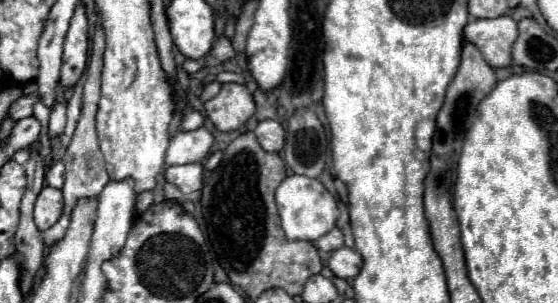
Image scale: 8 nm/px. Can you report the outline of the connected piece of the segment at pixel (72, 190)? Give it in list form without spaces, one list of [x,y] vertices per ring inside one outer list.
[[[97,25],[97,33],[95,33],[95,39],[93,39],[93,55],[91,55],[89,69],[87,69],[87,83],[83,87],[81,119],[79,119],[79,125],[75,129],[73,141],[67,147],[65,157],[63,157],[63,165],[67,167],[67,181],[65,181],[65,187],[63,187],[65,209],[63,209],[61,219],[51,229],[47,229],[43,233],[45,235],[45,245],[53,245],[57,239],[61,239],[65,235],[67,225],[69,225],[69,215],[71,215],[71,209],[75,207],[77,199],[97,197],[103,191],[103,187],[109,183],[109,175],[107,175],[107,169],[105,169],[105,159],[101,155],[99,141],[97,141],[97,131],[95,131],[95,113],[97,113],[97,103],[99,103],[99,83],[101,83],[99,77],[101,77],[101,67],[103,67],[103,49],[105,49],[105,39],[103,39],[101,25]]]

